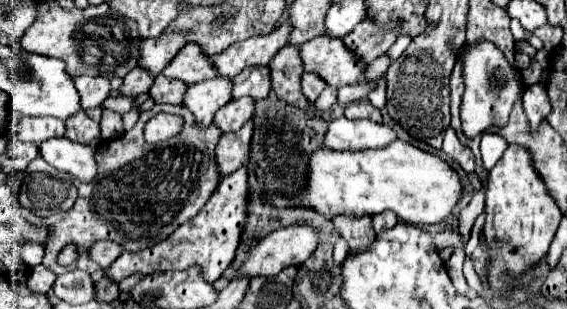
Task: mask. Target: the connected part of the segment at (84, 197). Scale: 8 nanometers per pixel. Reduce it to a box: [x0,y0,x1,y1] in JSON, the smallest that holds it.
[27,103,223,275]

